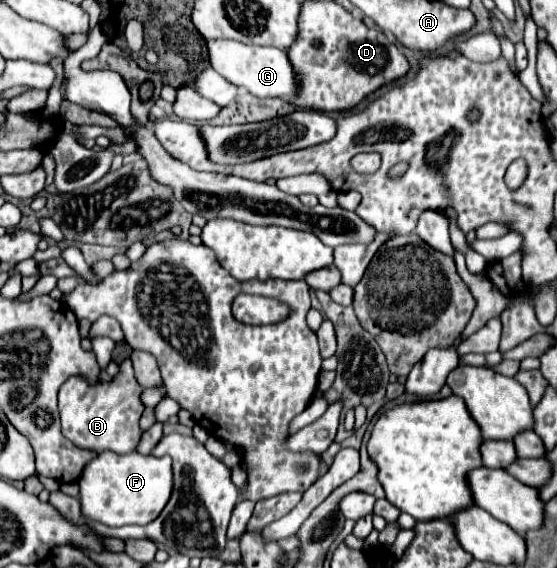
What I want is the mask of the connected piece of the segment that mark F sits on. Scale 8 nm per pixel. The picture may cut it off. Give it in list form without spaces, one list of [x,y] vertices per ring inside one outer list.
[[[103,451],[83,469],[77,483],[81,487],[79,501],[85,519],[99,521],[109,527],[147,525],[157,519],[171,497],[171,459],[141,453],[117,455],[113,451]]]

